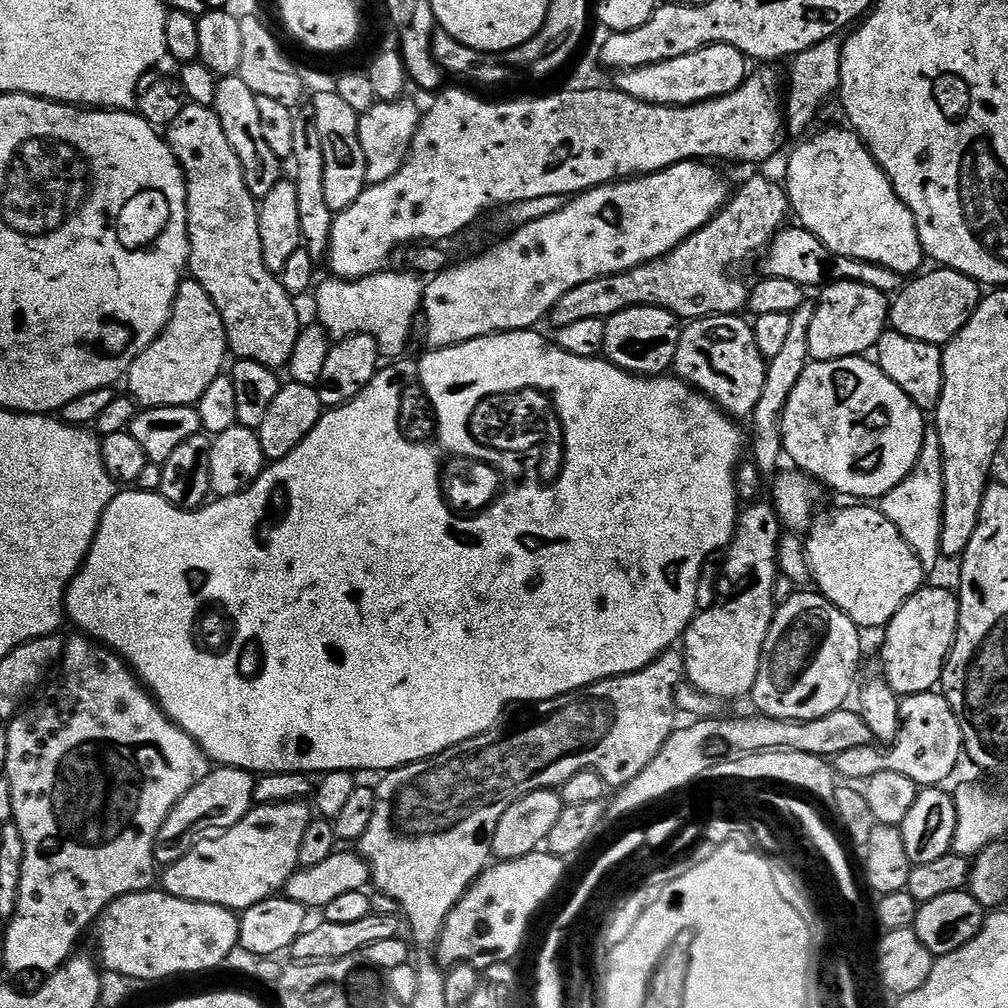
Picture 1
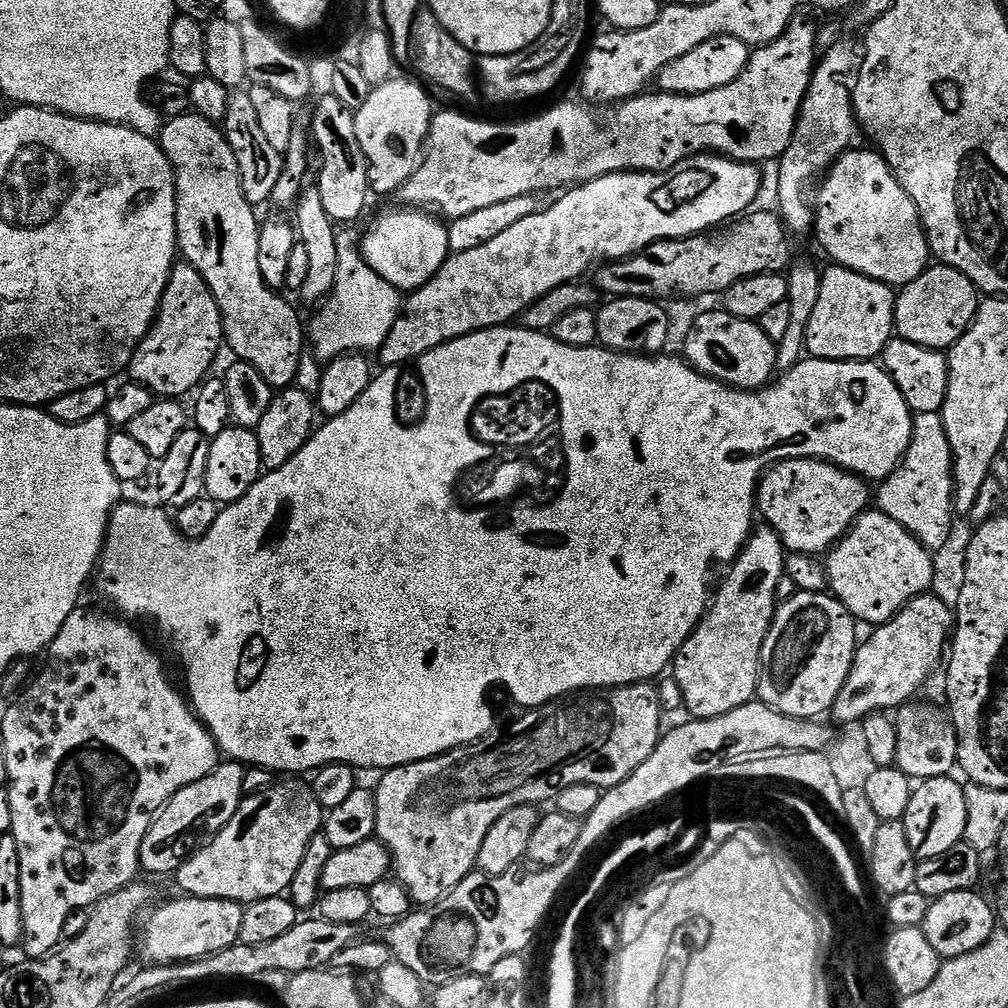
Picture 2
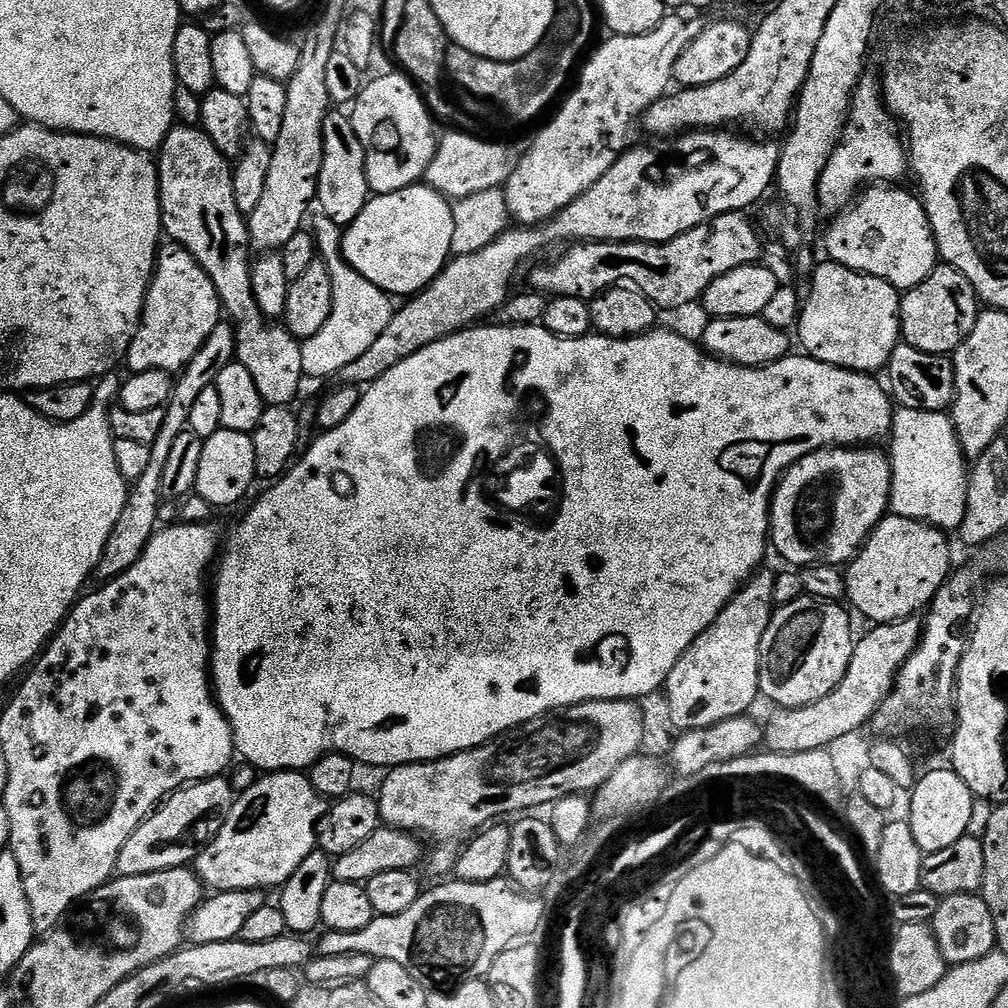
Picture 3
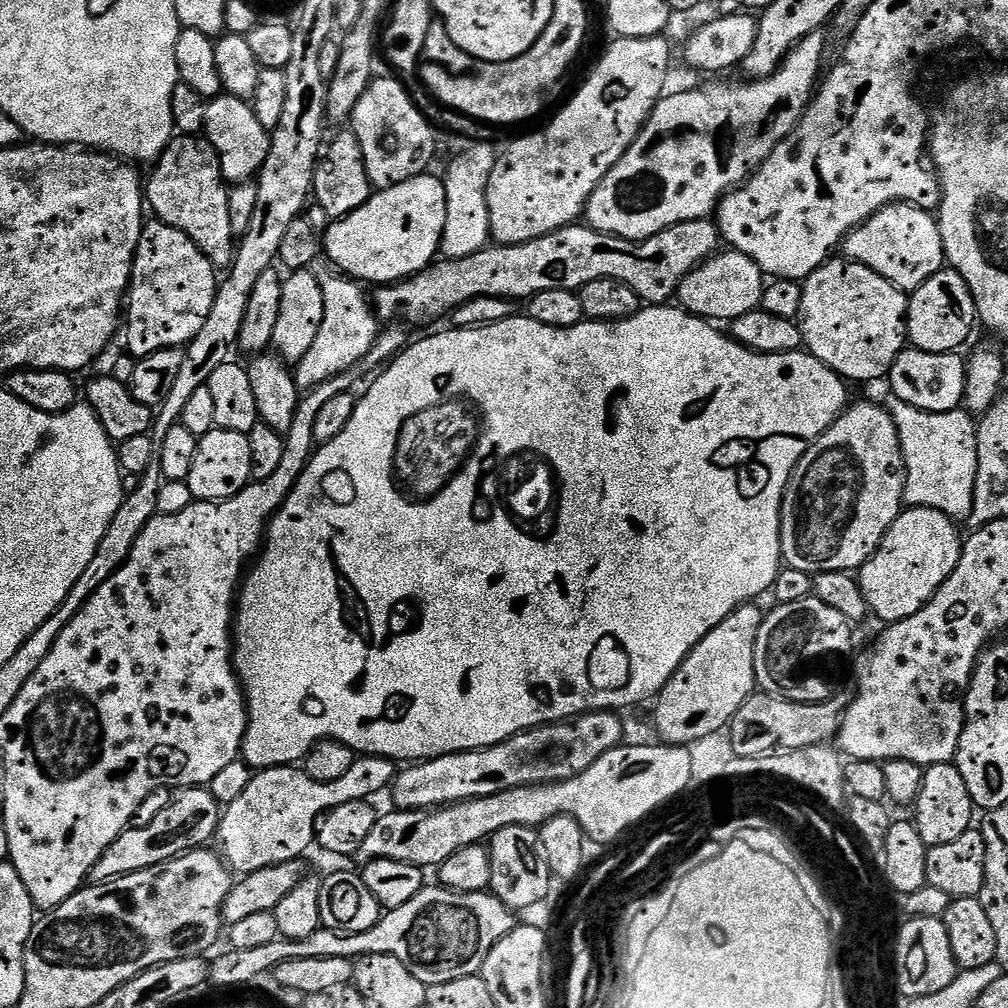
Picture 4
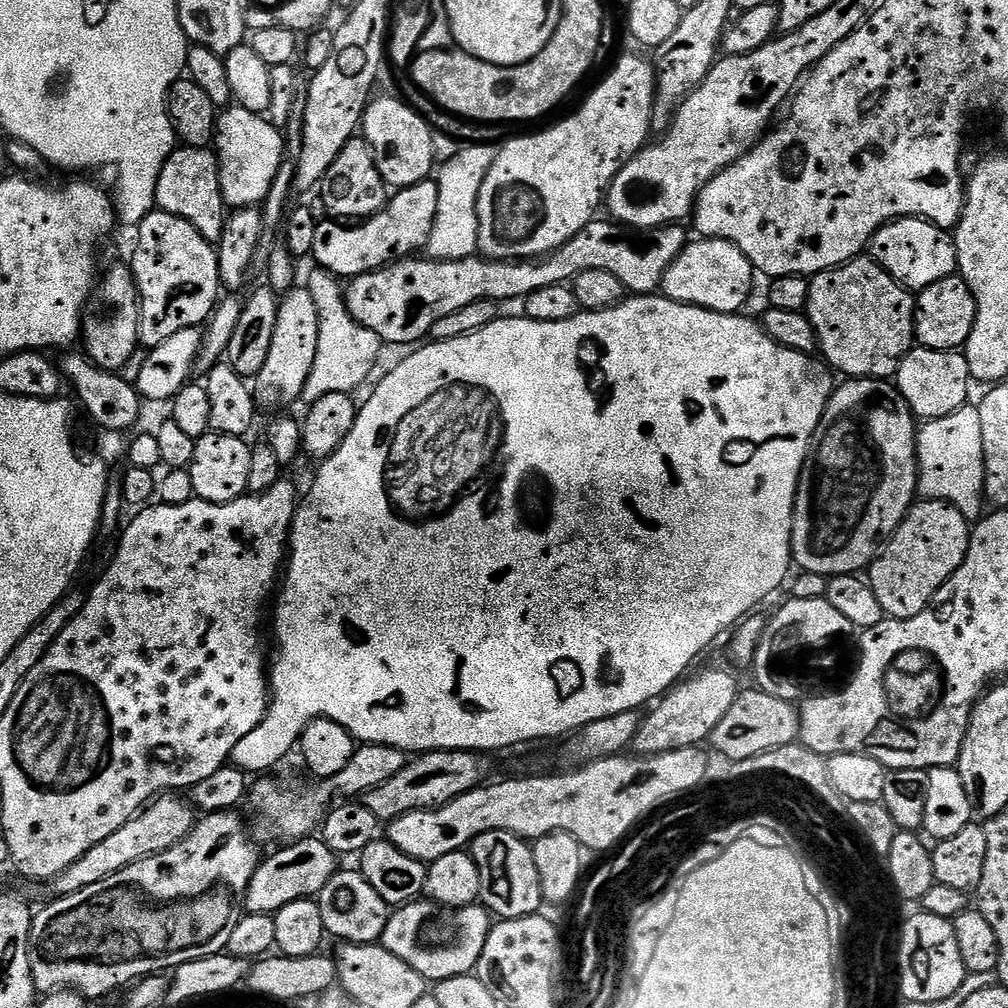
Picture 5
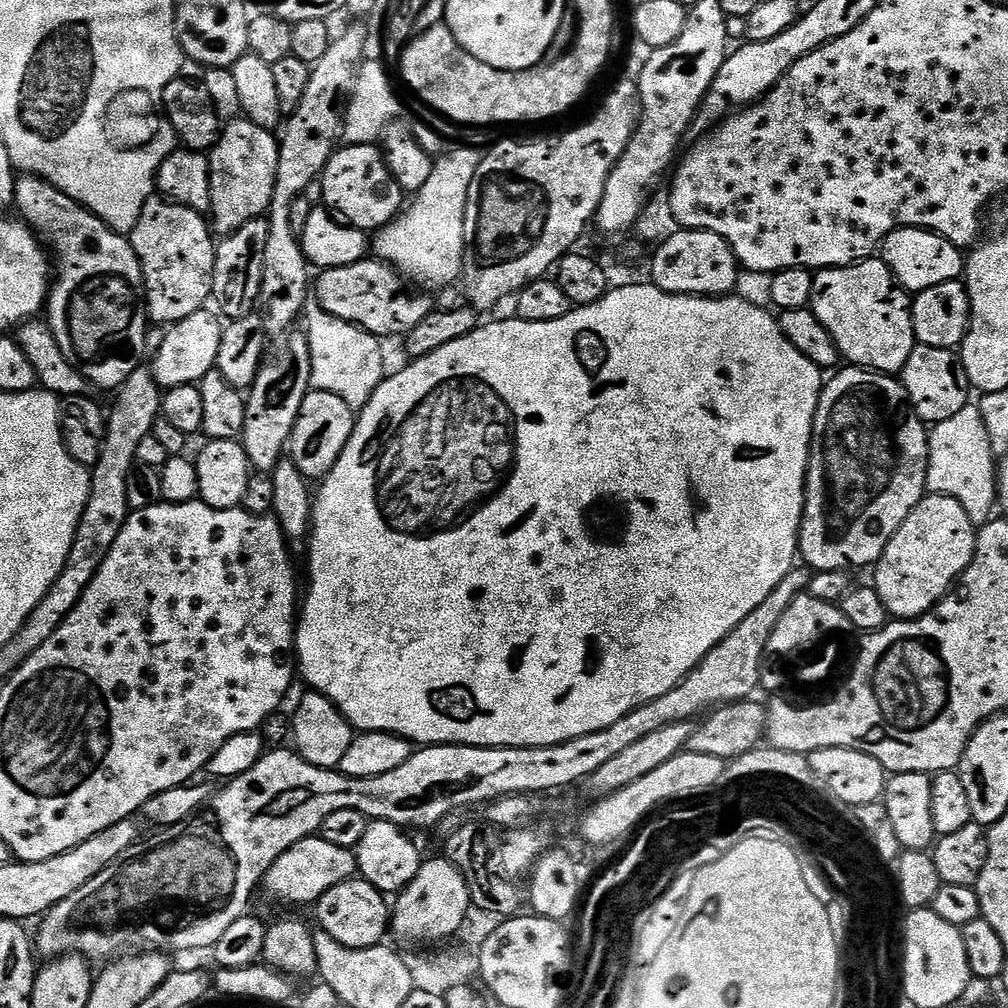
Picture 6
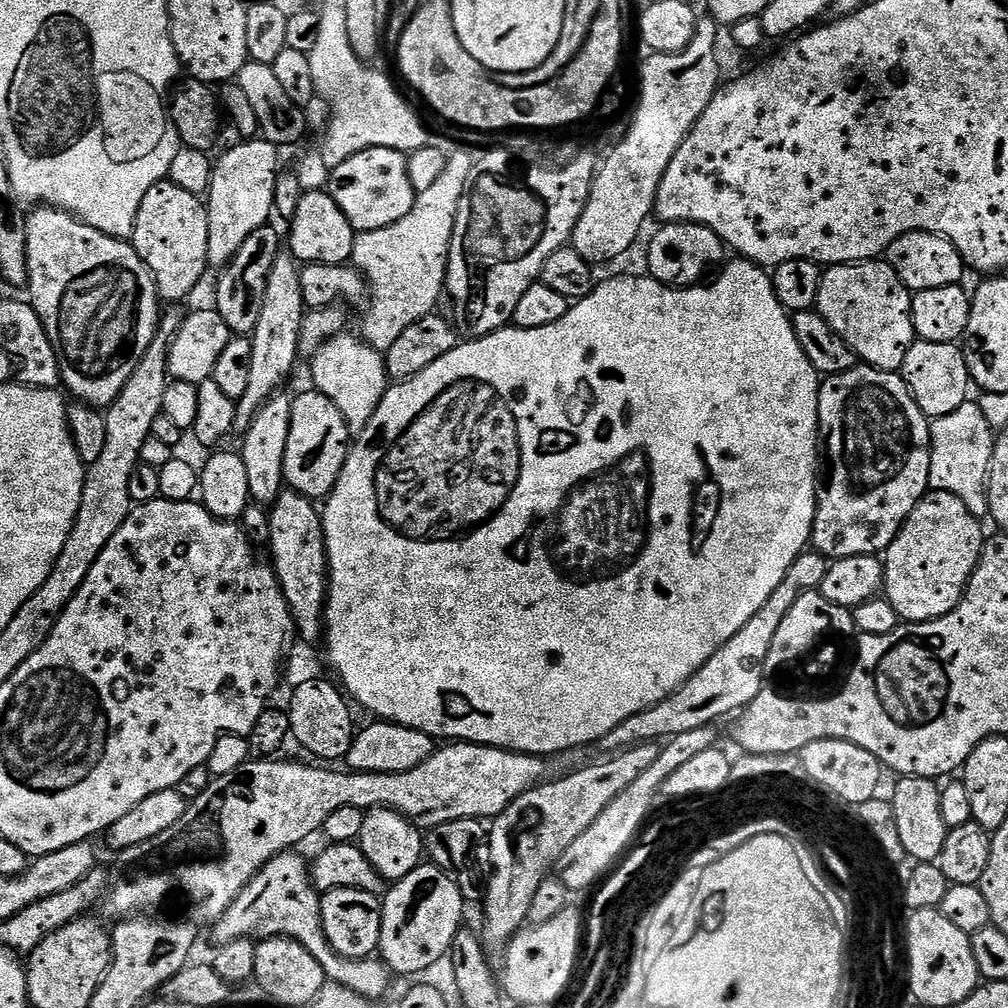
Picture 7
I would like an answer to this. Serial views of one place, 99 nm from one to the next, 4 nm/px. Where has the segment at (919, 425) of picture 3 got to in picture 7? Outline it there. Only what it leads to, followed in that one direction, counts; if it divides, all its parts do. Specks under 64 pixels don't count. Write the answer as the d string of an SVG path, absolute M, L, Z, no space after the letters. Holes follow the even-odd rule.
M969 402L958 406L954 414L937 416L931 421L932 457L928 487L933 492L949 492L965 504L977 518L989 515L988 471L992 465L992 451L996 436L979 403Z

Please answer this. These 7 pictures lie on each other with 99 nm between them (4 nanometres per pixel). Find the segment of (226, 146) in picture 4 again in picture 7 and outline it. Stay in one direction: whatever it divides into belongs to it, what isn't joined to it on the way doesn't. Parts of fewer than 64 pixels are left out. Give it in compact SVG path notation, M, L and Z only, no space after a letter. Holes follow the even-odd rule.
M244 138L215 161L212 184L206 193L208 209L208 267L223 270L234 254L263 224L274 216L274 186L281 171L277 145L263 138Z

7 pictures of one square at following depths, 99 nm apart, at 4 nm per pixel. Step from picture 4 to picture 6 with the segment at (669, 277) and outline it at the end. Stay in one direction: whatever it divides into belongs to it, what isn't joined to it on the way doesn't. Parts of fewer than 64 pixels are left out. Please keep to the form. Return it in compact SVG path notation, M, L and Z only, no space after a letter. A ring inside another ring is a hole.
M365 258L350 266L325 268L319 275L314 280L315 301L334 314L334 318L357 324L371 336L407 337L408 332L422 322L422 318L434 311L434 304L428 297L431 295L427 291L413 286L391 264L379 258Z

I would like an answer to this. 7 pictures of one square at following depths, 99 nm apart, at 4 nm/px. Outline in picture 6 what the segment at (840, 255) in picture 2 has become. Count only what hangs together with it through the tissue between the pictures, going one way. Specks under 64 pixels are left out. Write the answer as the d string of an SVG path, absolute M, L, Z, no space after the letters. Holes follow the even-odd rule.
M927 228L894 230L883 242L882 259L900 287L909 294L930 290L930 286L942 286L942 282L961 279L966 267L965 253L955 248L945 236L929 232Z

